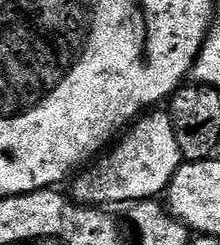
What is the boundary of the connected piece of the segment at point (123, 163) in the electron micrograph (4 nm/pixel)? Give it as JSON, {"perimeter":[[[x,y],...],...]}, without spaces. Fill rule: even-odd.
{"perimeter":[[[152,110],[139,117],[111,145],[107,154],[85,167],[71,181],[71,199],[85,206],[131,206],[142,200],[159,197],[159,192],[161,195],[167,189],[182,163],[178,138],[174,138],[172,117],[167,111],[160,111],[164,110]]]}

